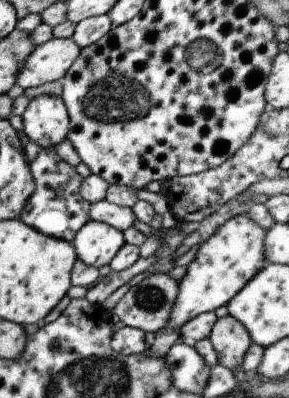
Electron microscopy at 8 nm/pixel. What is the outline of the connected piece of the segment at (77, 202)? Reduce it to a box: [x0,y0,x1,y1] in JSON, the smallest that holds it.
[16,131,90,243]

